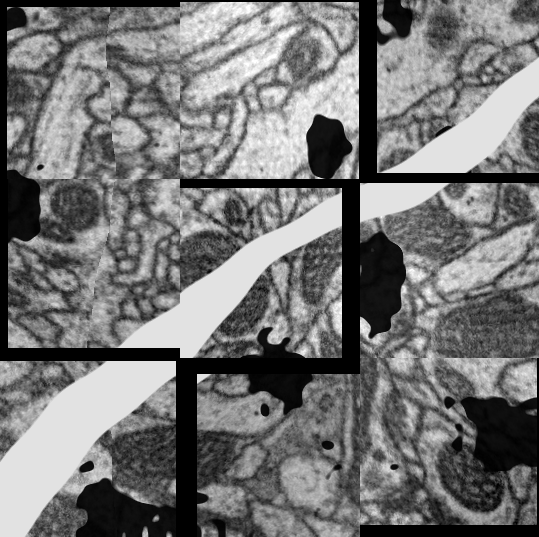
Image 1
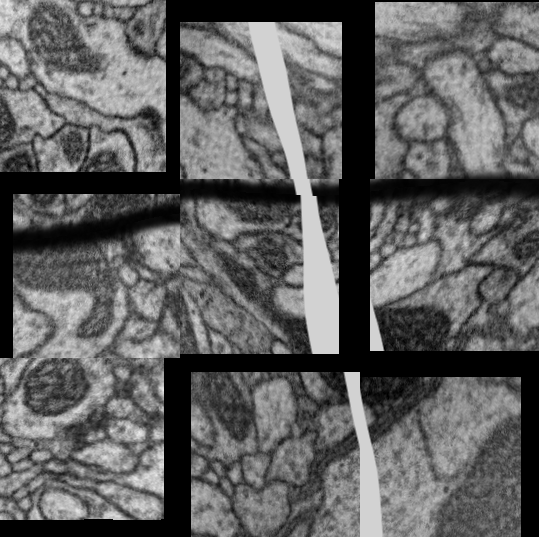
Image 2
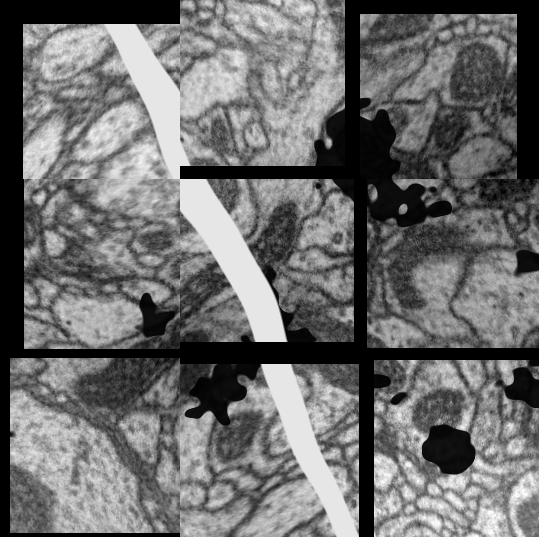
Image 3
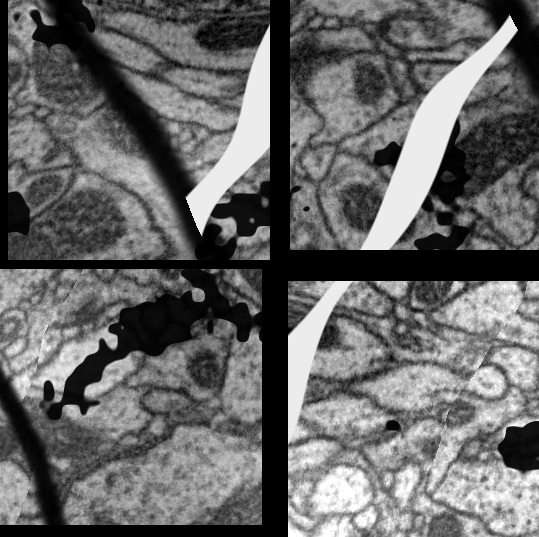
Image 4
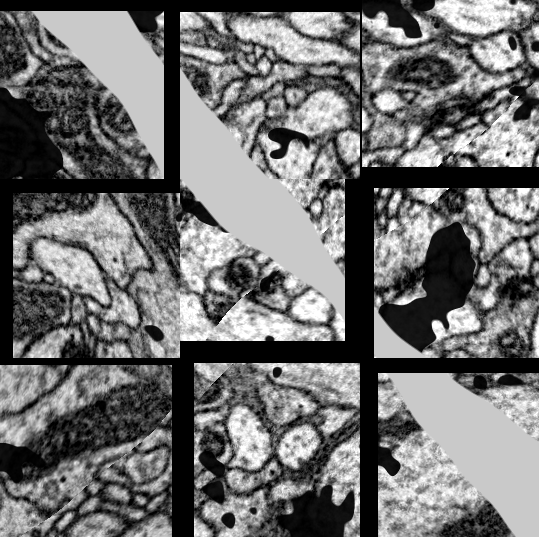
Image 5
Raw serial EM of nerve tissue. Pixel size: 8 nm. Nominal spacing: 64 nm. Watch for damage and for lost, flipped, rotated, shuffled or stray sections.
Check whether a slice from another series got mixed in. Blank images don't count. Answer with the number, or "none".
none

